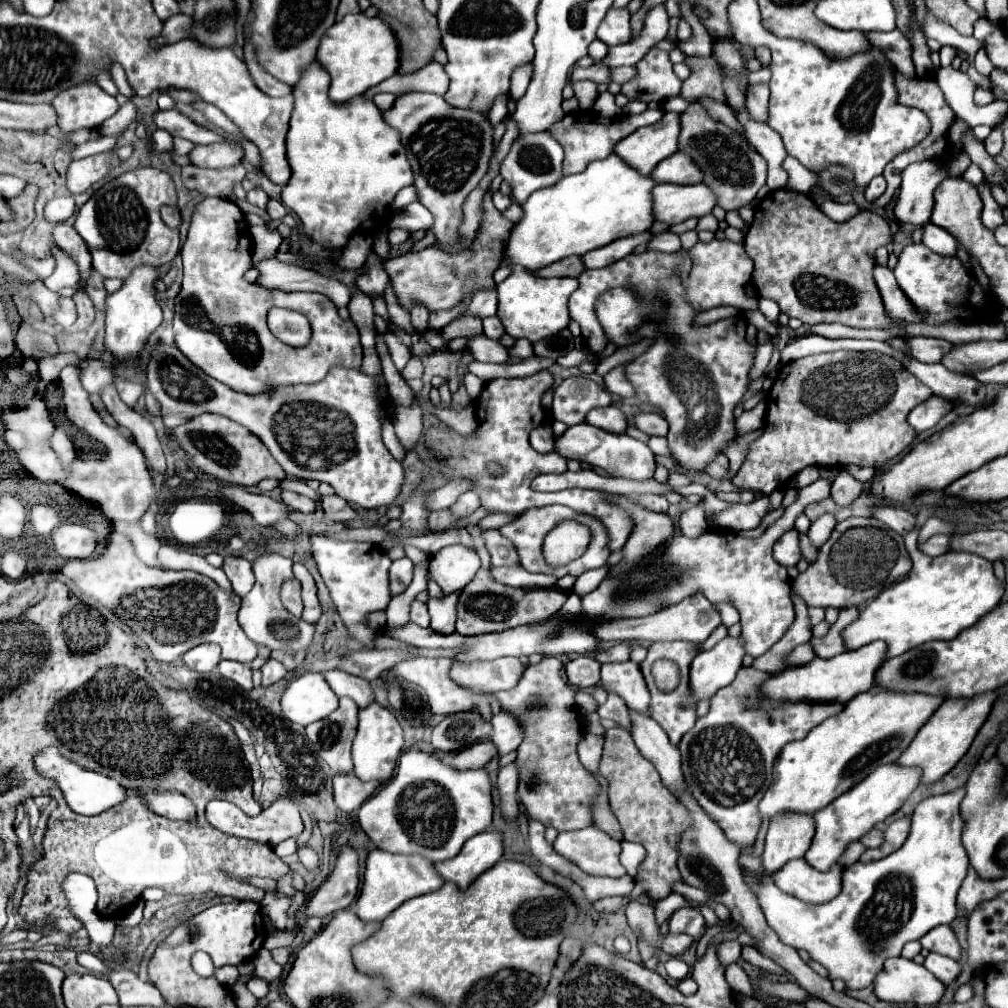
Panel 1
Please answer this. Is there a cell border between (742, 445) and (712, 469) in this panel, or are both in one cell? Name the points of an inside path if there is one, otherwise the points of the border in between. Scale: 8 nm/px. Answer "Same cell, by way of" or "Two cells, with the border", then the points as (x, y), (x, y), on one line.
Two cells, with the border (725, 452), (726, 457), (729, 459), (730, 462), (730, 468), (728, 471), (729, 480)

